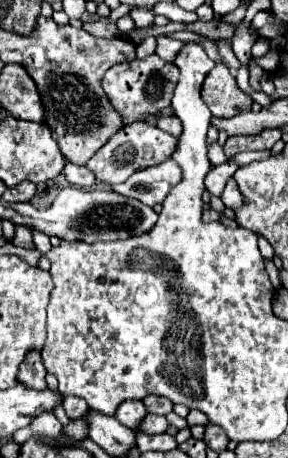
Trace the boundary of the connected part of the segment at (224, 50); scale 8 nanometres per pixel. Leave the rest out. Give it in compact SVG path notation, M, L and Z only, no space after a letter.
M217 40L217 46L219 46L219 54L221 54L221 58L223 58L223 62L229 66L229 68L235 68L235 70L239 70L241 68L241 62L235 58L235 54L233 54L233 50L231 50L231 44L223 44L223 40Z

